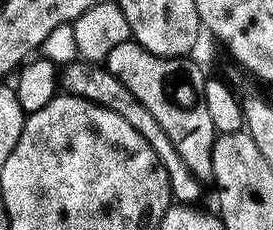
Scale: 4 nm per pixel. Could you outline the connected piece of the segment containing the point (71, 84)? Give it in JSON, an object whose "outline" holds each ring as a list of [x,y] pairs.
{"outline":[[[86,61],[66,64],[61,71],[61,87],[68,95],[76,95],[105,109],[121,113],[121,117],[125,117],[125,121],[129,121],[129,125],[133,125],[133,129],[137,129],[137,133],[141,133],[141,137],[149,141],[153,153],[157,153],[169,177],[172,200],[179,205],[198,204],[198,199],[203,195],[204,180],[198,179],[189,169],[189,165],[185,165],[185,160],[177,153],[173,141],[169,141],[169,133],[165,133],[165,129],[157,125],[157,117],[153,117],[153,113],[149,113],[149,109],[145,109],[145,105],[141,105],[141,101],[137,101],[137,97],[133,97],[133,93],[129,93],[129,89],[125,89],[125,85],[121,85],[121,81],[117,81],[117,77],[113,77],[113,73],[109,73],[106,66]]]}

